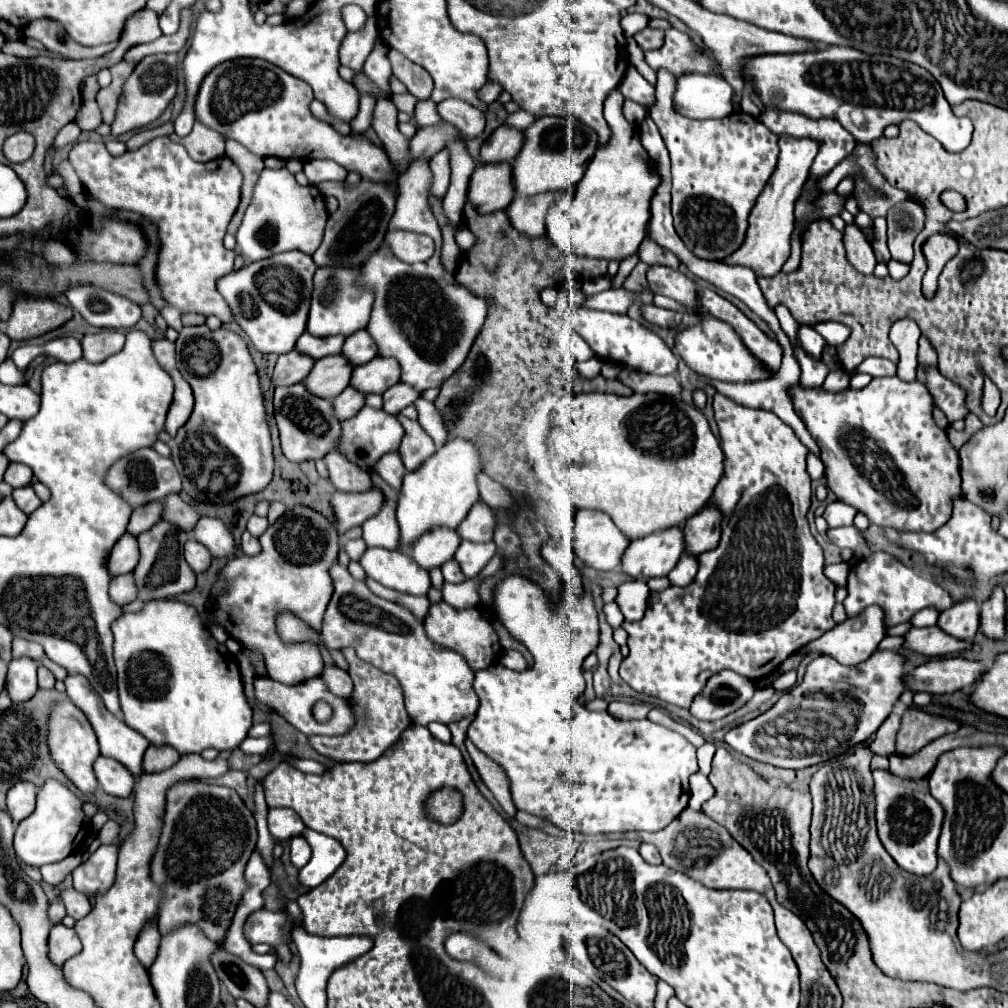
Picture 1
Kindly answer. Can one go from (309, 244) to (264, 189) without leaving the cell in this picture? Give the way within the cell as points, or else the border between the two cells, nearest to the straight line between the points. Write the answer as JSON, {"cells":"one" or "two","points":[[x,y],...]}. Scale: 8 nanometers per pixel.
{"cells":"one","points":[[283,220]]}

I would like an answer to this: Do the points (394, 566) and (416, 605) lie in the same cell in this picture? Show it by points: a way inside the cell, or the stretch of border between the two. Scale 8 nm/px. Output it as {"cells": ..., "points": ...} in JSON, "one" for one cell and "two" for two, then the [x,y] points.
{"cells":"two","points":[[367,578],[373,579],[380,583],[380,585],[400,593],[420,597],[428,596]]}

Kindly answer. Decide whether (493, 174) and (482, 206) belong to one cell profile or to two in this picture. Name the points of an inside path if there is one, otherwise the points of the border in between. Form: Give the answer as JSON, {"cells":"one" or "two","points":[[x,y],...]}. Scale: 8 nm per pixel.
{"cells":"one","points":[[486,207]]}

